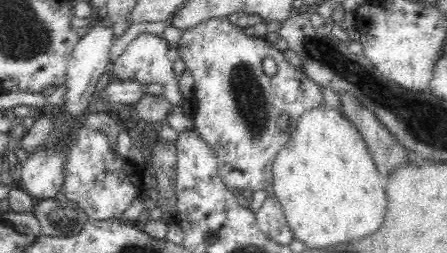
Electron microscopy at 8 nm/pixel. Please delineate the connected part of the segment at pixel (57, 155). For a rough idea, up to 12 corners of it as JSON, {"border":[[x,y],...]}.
{"border":[[60,146],[36,150],[18,185],[40,202],[65,186]]}

